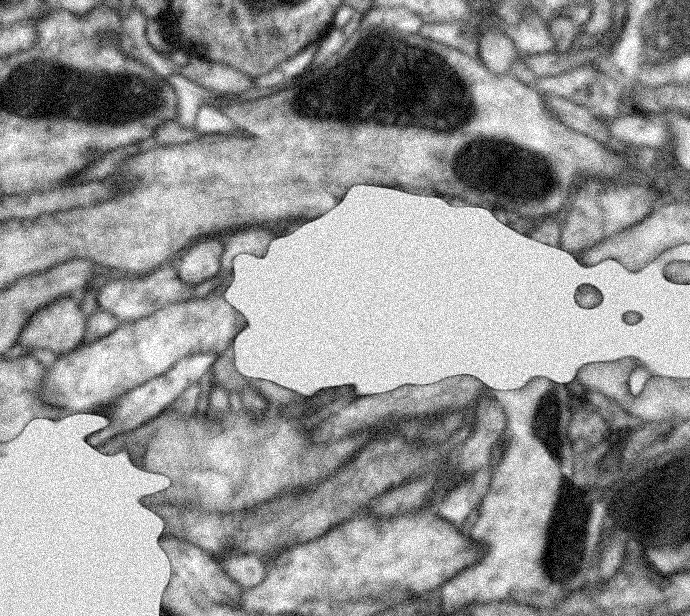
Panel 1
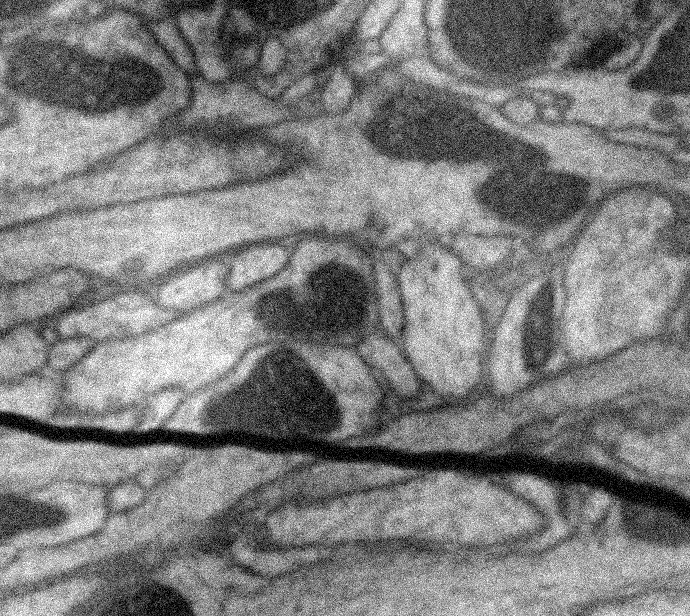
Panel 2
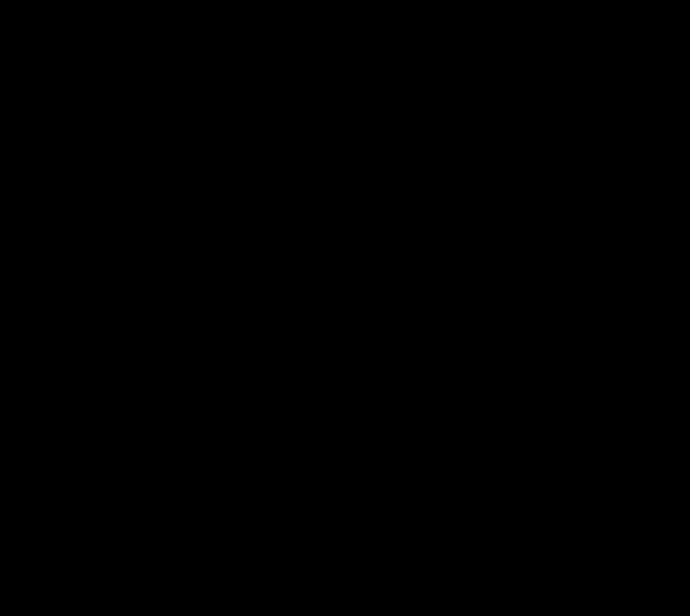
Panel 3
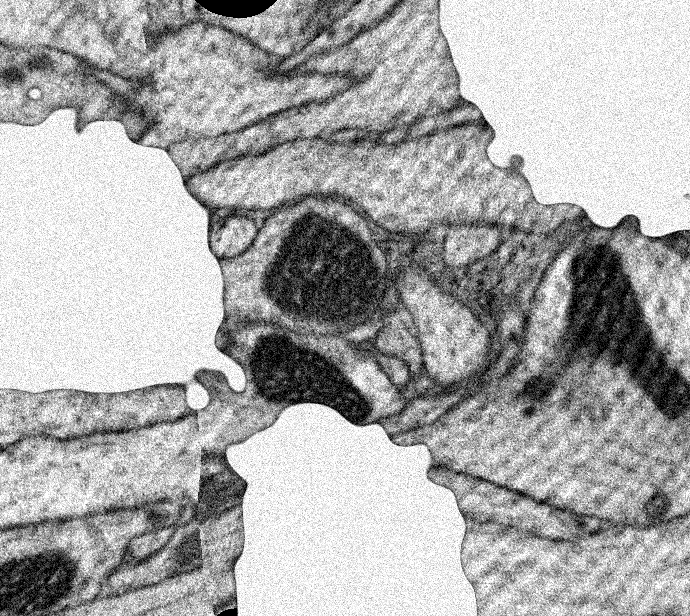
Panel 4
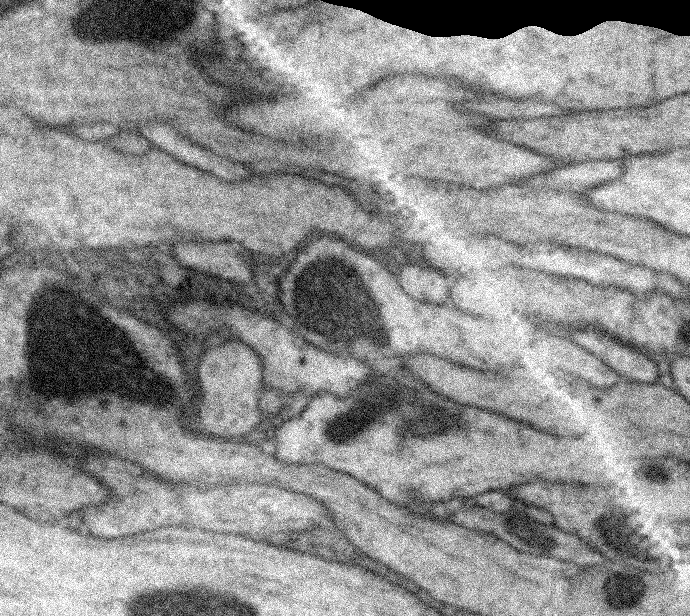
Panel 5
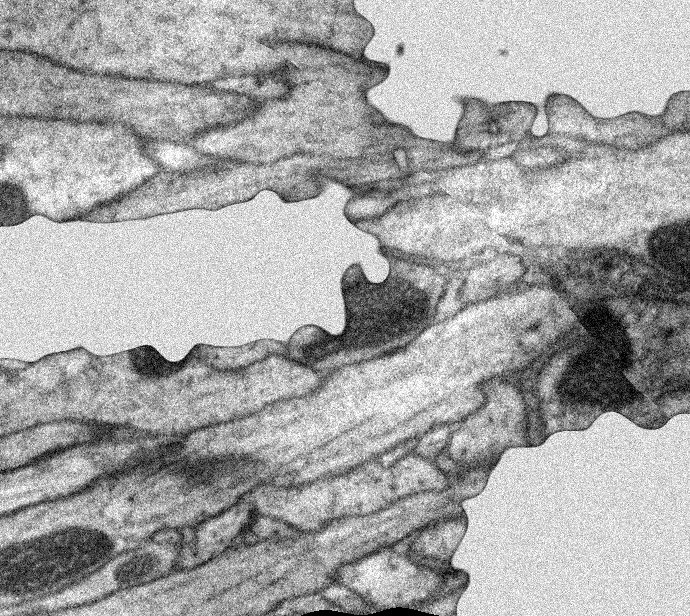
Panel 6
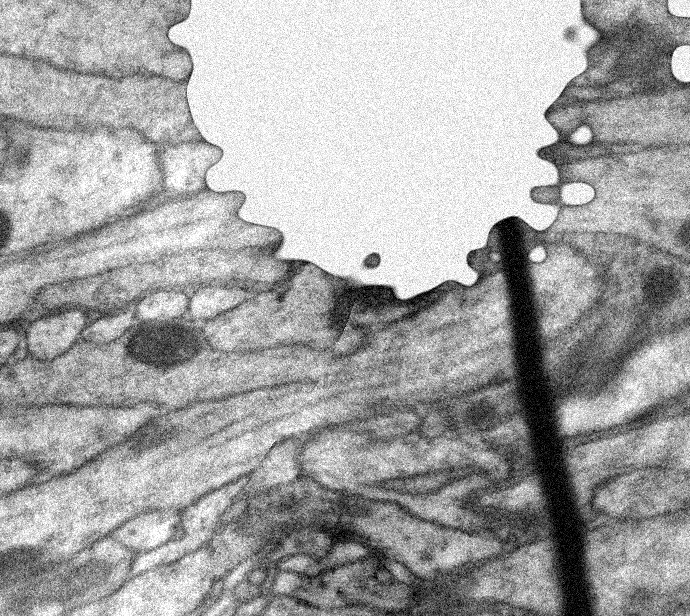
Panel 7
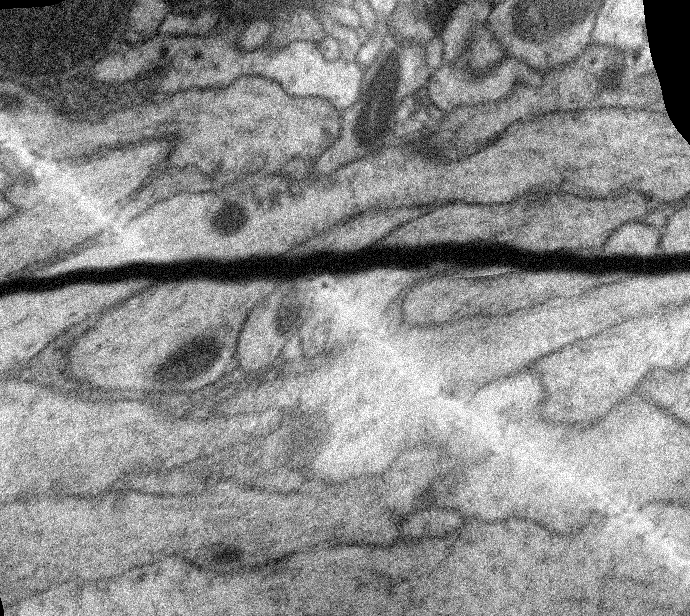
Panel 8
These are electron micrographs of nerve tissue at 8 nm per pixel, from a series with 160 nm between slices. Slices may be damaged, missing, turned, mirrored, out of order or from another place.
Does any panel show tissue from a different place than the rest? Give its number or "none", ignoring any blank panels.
none

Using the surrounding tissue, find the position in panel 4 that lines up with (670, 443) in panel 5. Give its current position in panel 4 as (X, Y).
(30, 420)

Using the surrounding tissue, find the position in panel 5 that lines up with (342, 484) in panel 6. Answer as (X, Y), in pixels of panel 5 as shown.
(361, 461)

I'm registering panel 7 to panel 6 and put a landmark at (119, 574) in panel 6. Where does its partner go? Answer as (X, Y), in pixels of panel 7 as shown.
(105, 573)

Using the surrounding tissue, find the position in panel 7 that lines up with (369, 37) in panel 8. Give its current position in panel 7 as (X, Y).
(268, 539)

